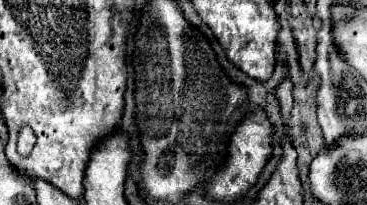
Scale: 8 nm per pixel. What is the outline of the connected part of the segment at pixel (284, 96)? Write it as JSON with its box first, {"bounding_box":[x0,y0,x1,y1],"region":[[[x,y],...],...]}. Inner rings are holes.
{"bounding_box":[277,80,293,116],"region":[[[289,80],[281,82],[281,86],[277,88],[277,100],[279,100],[279,104],[281,104],[283,116],[289,116],[291,104],[293,104],[293,98],[291,98],[291,82],[289,82]]]}

